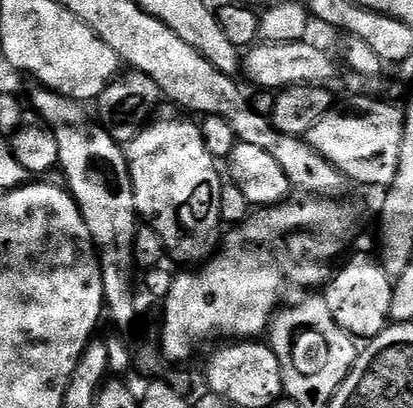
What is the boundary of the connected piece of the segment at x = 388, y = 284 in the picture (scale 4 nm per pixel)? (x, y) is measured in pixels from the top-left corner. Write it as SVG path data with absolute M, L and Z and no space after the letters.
M354 256L342 269L331 275L324 288L332 318L349 334L362 342L374 340L391 323L394 282L377 259Z

